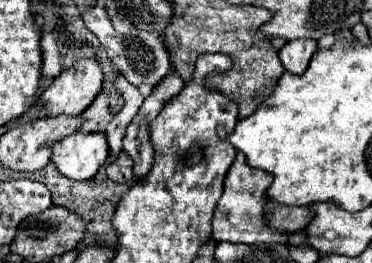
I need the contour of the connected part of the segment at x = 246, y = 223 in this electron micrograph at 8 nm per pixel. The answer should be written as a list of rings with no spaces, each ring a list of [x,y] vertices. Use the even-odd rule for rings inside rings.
[[[237,152],[227,176],[225,176],[225,188],[223,196],[217,202],[215,216],[213,216],[213,238],[215,240],[227,240],[227,242],[243,242],[243,244],[259,244],[259,242],[287,242],[289,236],[281,232],[273,232],[265,224],[263,206],[267,202],[265,190],[269,188],[273,176],[269,176],[265,170],[251,168],[245,162],[243,152]]]

